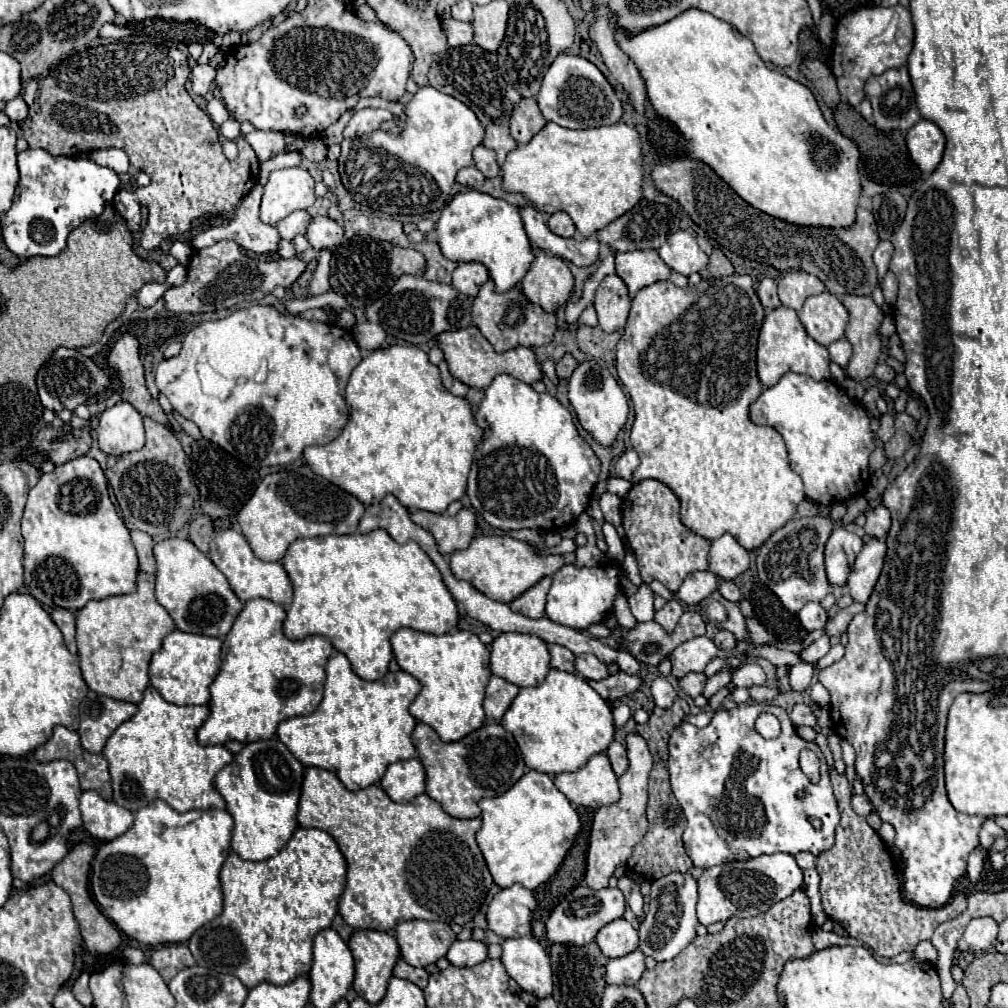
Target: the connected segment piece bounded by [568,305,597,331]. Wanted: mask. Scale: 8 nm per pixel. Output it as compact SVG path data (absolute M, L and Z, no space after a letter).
M587 306L586 309L581 314L581 318L579 318L575 323L570 324L568 326L568 330L576 329L577 326L581 324L587 324L587 326L597 326L597 314L594 309L594 306Z

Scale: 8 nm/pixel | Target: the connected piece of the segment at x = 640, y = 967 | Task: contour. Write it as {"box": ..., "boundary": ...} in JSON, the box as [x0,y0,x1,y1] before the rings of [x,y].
{"box":[605,950,645,986],"boundary":[[[635,950],[621,958],[613,958],[605,966],[605,982],[613,986],[635,986],[645,970],[645,956]]]}

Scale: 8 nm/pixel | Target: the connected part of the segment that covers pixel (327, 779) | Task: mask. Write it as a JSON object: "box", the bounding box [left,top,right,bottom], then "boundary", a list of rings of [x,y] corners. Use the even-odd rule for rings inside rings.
{"box":[297,768,493,932],"boundary":[[[307,768],[301,784],[297,822],[303,828],[319,828],[331,834],[347,860],[345,890],[339,898],[339,914],[355,930],[385,930],[391,932],[403,920],[435,920],[445,924],[467,924],[481,908],[493,880],[475,842],[475,832],[481,826],[479,818],[459,820],[441,810],[427,794],[413,798],[407,804],[393,802],[379,786],[369,786],[357,792],[347,790],[341,780],[321,768]]]}

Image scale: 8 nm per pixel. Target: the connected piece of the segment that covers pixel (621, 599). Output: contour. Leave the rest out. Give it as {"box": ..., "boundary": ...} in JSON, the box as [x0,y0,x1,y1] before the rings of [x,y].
{"box":[613,594,637,630],"boundary":[[[617,594],[617,600],[613,600],[613,616],[617,618],[619,626],[623,626],[627,630],[637,624],[637,620],[633,618],[633,614],[629,610],[629,604],[627,604],[625,594]]]}

